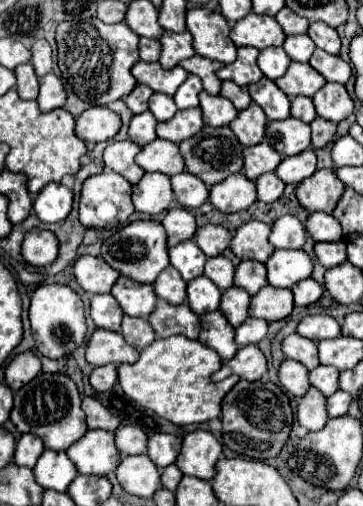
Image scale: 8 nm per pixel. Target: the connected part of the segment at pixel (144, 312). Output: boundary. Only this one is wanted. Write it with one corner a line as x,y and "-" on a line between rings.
120,277
112,287
114,299
120,303
122,311
130,317
148,319
156,307
156,293
152,285
138,283
130,277

